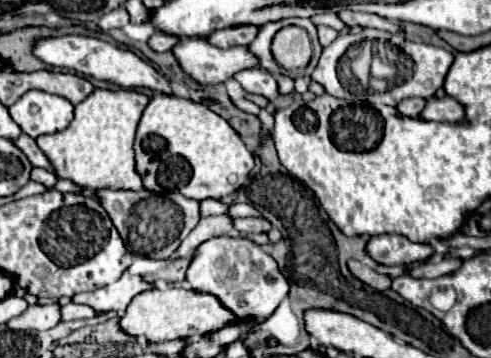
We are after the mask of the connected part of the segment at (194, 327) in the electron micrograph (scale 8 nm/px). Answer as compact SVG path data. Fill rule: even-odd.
M160 286L132 298L122 316L122 330L132 336L144 336L148 342L166 342L176 338L202 338L202 334L212 334L234 322L238 322L238 318L234 318L234 314L230 314L230 310L226 310L226 306L222 306L212 294Z

